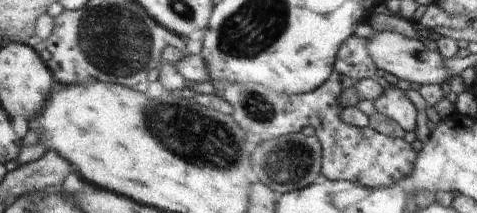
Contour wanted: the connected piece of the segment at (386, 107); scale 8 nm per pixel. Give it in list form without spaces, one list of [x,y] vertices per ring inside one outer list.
[[[396,85],[383,88],[374,104],[378,114],[397,122],[406,132],[415,131],[417,110],[401,88]]]

